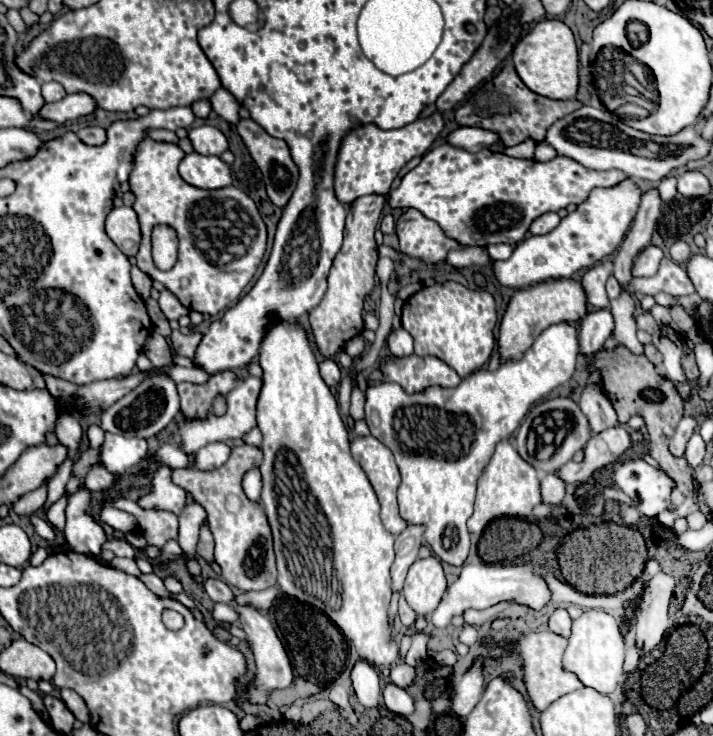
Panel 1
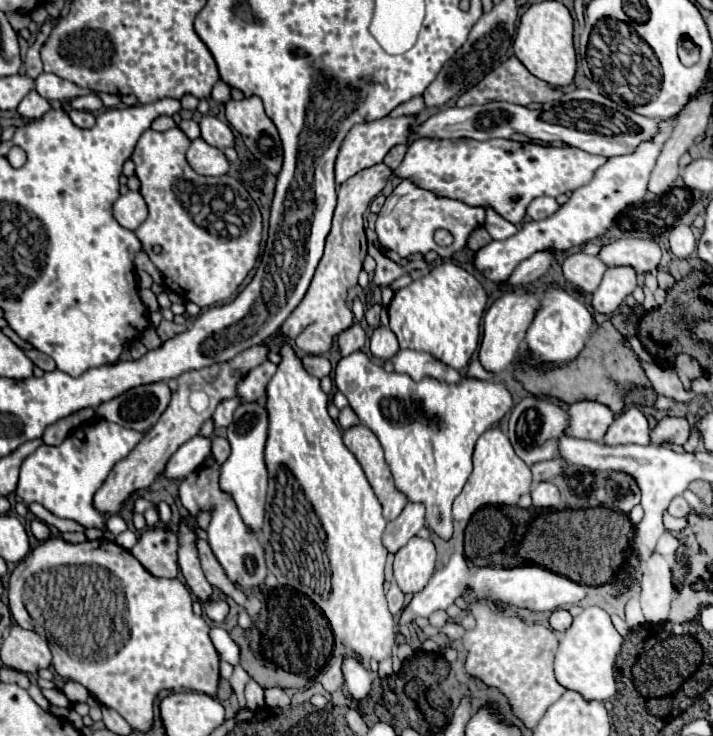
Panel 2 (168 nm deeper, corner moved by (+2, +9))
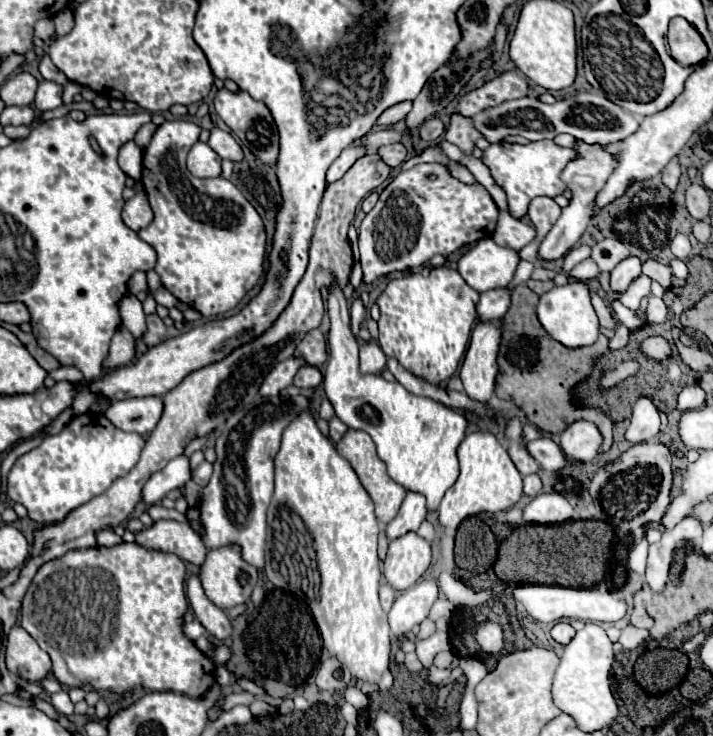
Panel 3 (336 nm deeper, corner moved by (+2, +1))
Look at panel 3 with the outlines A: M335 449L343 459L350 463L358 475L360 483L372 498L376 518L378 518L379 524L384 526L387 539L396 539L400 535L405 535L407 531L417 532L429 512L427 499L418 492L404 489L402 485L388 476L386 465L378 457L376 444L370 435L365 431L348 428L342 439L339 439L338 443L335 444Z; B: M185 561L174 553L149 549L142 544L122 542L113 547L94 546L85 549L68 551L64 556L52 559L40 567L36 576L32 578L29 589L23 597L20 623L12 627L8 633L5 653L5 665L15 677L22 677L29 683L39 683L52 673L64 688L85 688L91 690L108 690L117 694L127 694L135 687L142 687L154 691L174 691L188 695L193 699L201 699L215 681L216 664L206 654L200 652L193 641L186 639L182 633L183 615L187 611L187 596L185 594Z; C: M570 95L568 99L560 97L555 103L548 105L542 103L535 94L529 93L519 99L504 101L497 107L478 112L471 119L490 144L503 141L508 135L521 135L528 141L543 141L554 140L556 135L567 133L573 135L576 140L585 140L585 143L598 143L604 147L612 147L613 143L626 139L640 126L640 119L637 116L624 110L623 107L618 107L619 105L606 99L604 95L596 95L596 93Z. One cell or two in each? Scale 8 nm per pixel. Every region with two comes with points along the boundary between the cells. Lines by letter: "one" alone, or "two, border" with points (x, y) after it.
A: two, border (406, 489), (397, 512), (383, 525)
B: two, border (20, 623), (49, 657), (51, 662), (50, 672)
C: one

